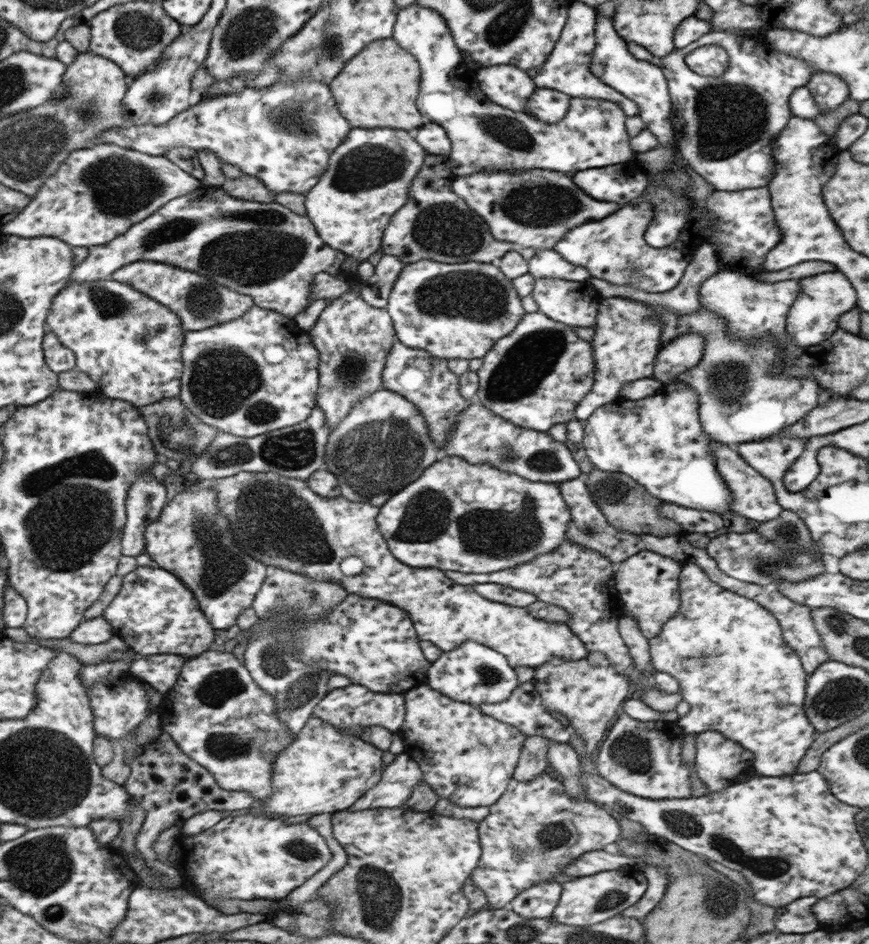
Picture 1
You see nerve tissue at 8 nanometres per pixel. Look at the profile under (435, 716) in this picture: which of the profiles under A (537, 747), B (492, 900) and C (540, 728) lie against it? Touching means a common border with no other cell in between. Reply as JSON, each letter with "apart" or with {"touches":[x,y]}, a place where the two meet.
{"A":{"touches":[518,756]},"B":{"touches":[501,792]},"C":{"touches":[500,721]}}

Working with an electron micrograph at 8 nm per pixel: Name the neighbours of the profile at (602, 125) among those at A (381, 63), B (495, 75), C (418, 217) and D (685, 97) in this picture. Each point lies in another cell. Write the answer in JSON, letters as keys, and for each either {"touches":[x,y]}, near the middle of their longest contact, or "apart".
{"A":{"touches":[419,76]},"B":{"touches":[491,101]},"C":{"touches":[449,165]},"D":"apart"}

